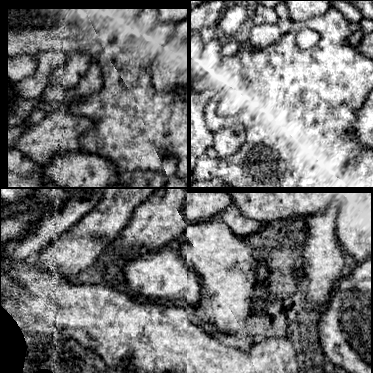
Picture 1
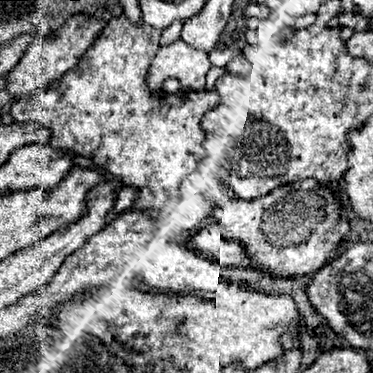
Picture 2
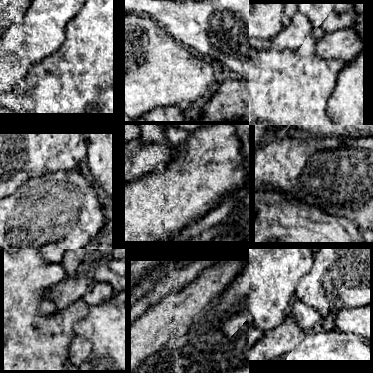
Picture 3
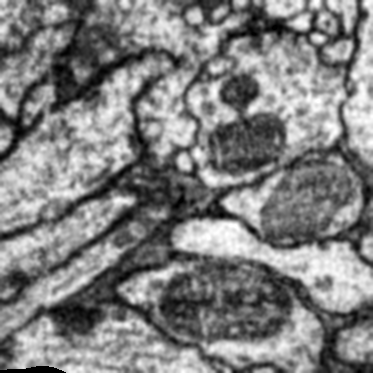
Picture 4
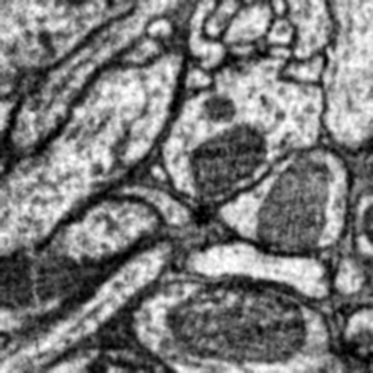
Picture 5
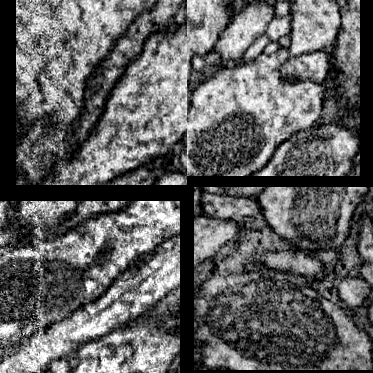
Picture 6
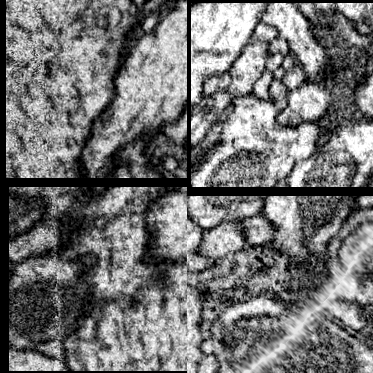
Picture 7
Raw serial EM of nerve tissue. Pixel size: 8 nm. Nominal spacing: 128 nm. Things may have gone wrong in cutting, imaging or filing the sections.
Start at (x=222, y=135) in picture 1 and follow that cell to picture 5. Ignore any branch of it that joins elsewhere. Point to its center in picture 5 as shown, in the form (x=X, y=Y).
(x=195, y=80)

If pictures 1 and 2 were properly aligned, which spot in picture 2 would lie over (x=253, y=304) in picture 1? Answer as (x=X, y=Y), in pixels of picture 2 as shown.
(x=261, y=286)

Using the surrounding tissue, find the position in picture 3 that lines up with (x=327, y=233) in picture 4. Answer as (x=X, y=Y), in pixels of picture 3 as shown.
(x=75, y=237)

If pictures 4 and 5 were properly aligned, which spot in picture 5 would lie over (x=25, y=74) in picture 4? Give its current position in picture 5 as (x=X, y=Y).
(x=3, y=107)

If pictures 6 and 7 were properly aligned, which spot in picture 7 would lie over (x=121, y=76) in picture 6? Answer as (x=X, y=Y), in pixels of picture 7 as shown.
(x=104, y=95)

